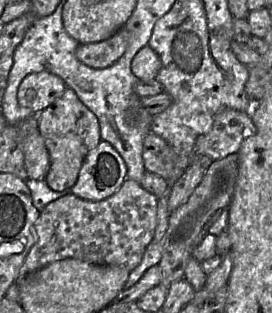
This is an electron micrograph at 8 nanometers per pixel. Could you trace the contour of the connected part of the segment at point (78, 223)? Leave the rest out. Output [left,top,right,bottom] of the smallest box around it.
[19,178,158,279]

